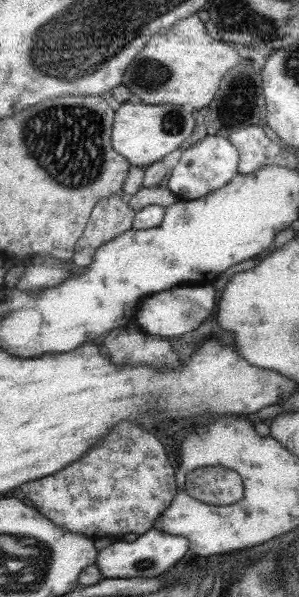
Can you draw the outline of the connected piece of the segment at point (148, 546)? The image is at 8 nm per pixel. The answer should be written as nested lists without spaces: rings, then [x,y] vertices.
[[[152,528],[152,532],[144,532],[132,542],[116,540],[98,550],[94,564],[101,577],[106,579],[154,578],[172,568],[186,554],[188,541],[182,536],[172,536]]]

